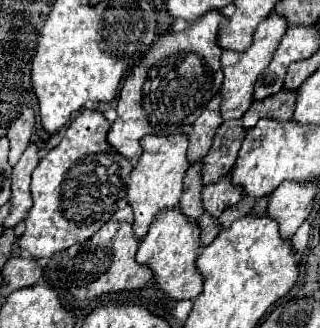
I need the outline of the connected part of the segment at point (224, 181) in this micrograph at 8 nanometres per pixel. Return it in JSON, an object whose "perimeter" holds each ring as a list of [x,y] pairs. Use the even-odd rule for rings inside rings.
{"perimeter":[[[222,177],[218,183],[206,185],[202,191],[202,207],[212,219],[218,219],[226,207],[234,207],[242,199],[240,187],[234,187],[228,181],[230,177]]]}

